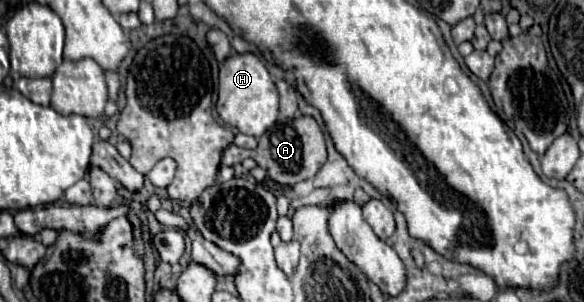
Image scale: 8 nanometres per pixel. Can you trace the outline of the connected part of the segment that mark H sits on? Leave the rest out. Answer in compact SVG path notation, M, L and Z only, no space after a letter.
M255 54L229 56L219 70L217 112L223 122L249 136L263 136L277 120L277 88Z

